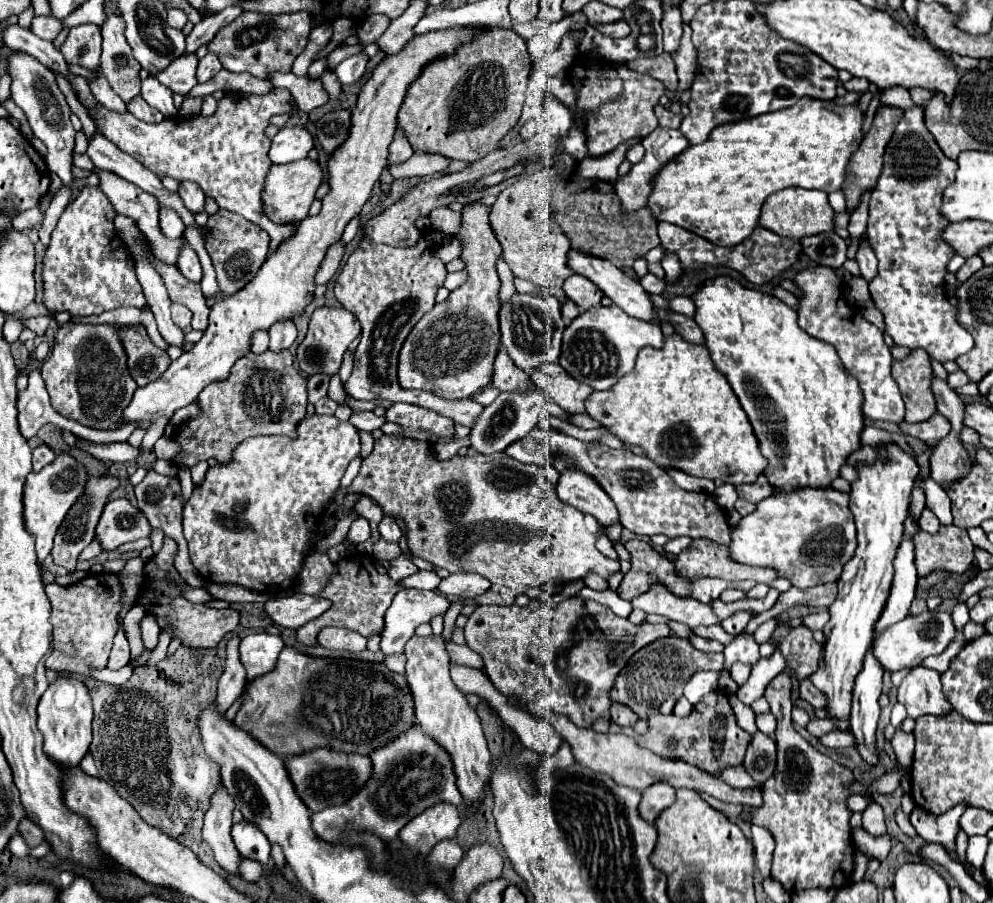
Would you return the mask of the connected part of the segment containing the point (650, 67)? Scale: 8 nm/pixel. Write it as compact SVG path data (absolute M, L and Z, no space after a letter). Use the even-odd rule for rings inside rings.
M662 53L658 57L648 57L648 59L634 59L628 63L628 67L640 73L648 73L653 78L662 81L671 92L678 87L676 67L670 53Z

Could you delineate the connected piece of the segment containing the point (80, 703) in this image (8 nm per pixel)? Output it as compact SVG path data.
M60 675L38 703L38 729L44 735L44 753L60 767L74 767L92 743L92 699L80 679Z

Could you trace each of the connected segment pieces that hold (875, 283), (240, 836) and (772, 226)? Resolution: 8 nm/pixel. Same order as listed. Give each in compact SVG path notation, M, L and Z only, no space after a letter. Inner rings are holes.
M922 107L906 109L904 117L896 125L896 131L884 153L884 169L872 191L870 199L870 217L868 217L868 241L878 257L878 275L870 281L870 297L876 309L884 315L884 333L888 333L896 345L908 349L926 349L932 359L946 363L956 361L960 355L972 351L974 337L966 331L956 319L956 307L948 301L946 295L946 265L956 251L948 247L942 239L942 229L948 227L946 219L940 219L940 203L944 189L954 183L958 163L946 159L932 133L924 127Z
M242 821L232 827L232 839L236 843L236 849L242 857L260 861L262 865L268 865L270 861L270 841L268 837L252 823Z
M784 189L778 193L772 193L768 197L768 201L762 207L762 215L760 215L760 225L764 229L774 231L780 237L790 237L790 239L802 239L806 235L818 235L824 231L834 229L834 211L842 213L846 211L846 197L842 191L830 193L826 195L824 191L816 191L816 189Z

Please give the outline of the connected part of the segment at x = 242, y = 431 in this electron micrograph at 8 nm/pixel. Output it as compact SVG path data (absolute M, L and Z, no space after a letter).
M264 351L260 355L248 353L234 363L228 379L210 383L200 395L198 403L202 415L178 427L176 441L182 445L178 461L192 467L200 461L216 459L226 463L234 447L246 437L254 435L294 435L298 421L306 415L308 393L306 379L294 369L294 355L290 351Z

